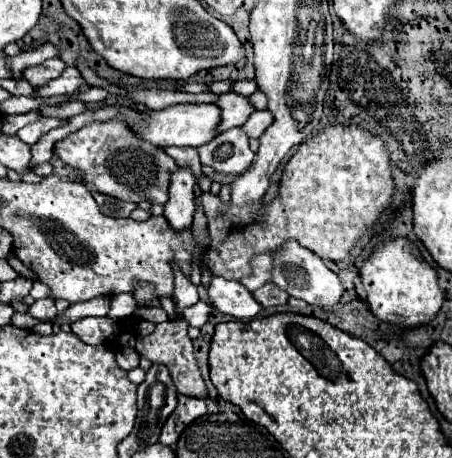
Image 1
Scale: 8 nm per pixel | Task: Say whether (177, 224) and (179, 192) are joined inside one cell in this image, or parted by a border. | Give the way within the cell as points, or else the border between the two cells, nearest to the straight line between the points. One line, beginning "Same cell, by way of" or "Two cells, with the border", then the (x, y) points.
Same cell, by way of (175, 208)

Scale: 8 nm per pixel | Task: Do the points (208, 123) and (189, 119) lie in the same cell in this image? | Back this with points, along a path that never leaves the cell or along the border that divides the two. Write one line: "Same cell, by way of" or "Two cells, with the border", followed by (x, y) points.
Same cell, by way of (199, 121)

